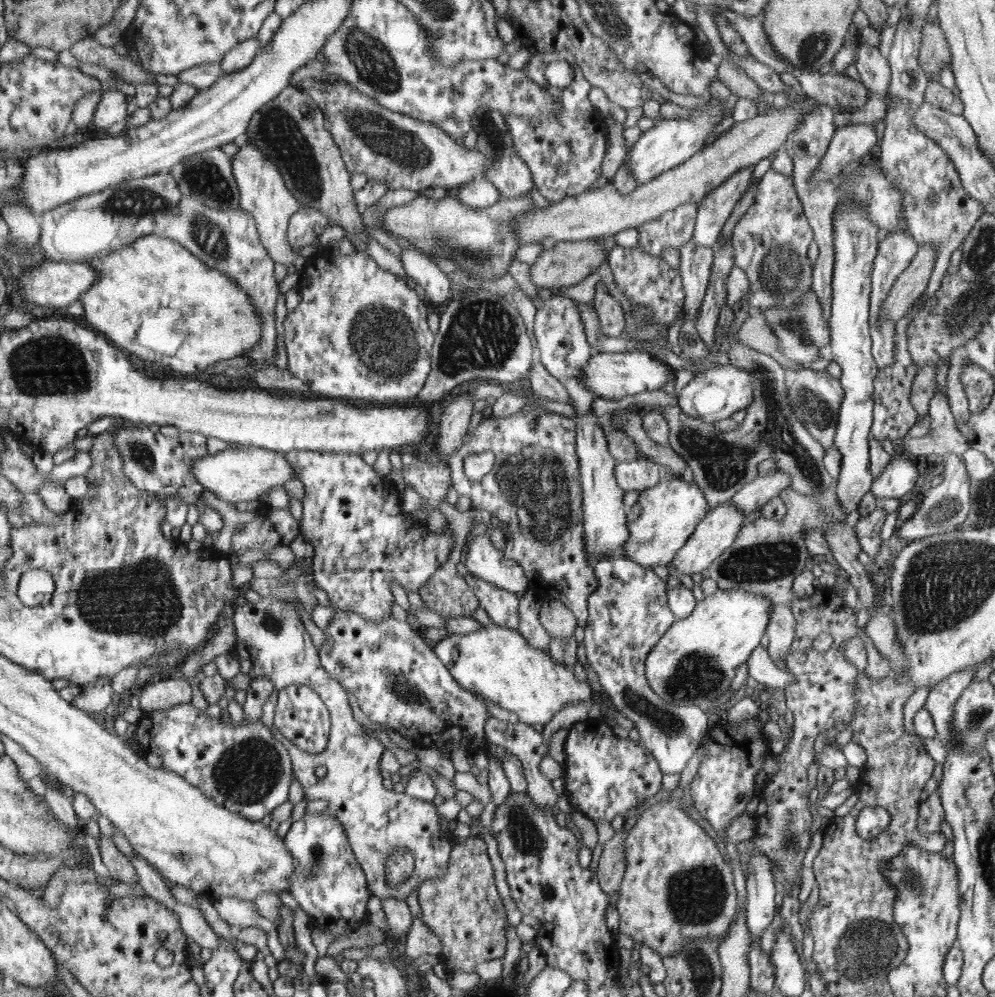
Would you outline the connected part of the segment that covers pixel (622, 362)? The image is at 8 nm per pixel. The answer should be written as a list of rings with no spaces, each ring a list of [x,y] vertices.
[[[633,351],[629,353],[598,353],[593,352],[591,360],[588,360],[587,366],[584,369],[584,382],[588,384],[588,390],[595,392],[600,398],[606,398],[606,400],[622,400],[626,396],[634,396],[634,394],[640,394],[640,392],[646,392],[646,390],[658,390],[664,388],[664,385],[668,384],[668,381],[672,380],[675,376],[675,369],[672,368],[666,362],[662,362],[658,358],[652,356],[647,352]]]

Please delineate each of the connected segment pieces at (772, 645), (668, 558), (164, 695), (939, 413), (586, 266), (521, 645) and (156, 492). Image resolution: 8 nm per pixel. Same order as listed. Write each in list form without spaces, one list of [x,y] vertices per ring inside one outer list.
[[[773,604],[769,610],[769,622],[767,625],[768,654],[775,660],[784,660],[788,647],[794,640],[796,619],[791,607],[784,604]]]
[[[664,478],[656,487],[642,491],[636,504],[627,512],[631,538],[624,544],[626,554],[623,556],[648,569],[668,566],[708,512],[706,496],[697,484],[684,482],[682,478]]]
[[[186,677],[151,680],[142,686],[139,695],[141,711],[170,710],[175,705],[191,703],[192,687]]]
[[[938,386],[936,388],[929,404],[929,414],[932,418],[929,423],[930,432],[918,439],[906,436],[902,440],[904,455],[917,458],[921,455],[937,454],[944,457],[952,454],[962,460],[971,445],[955,424],[948,397],[944,396]]]
[[[592,239],[574,242],[558,241],[552,248],[540,253],[538,259],[531,264],[530,276],[533,284],[538,288],[560,289],[582,282],[606,260],[608,260],[608,251],[605,250],[604,242]]]
[[[491,624],[468,634],[451,633],[435,645],[436,654],[444,666],[450,668],[457,683],[490,702],[498,703],[503,710],[513,712],[519,723],[545,726],[568,702],[592,700],[588,680],[574,678],[566,666],[544,650],[532,647],[517,629]]]
[[[129,425],[112,432],[124,458],[124,472],[140,491],[148,491],[156,499],[176,497],[189,505],[196,505],[206,488],[193,475],[193,465],[200,458],[208,457],[206,436],[199,433],[180,432],[177,437],[166,438],[160,432],[152,434],[148,428]]]

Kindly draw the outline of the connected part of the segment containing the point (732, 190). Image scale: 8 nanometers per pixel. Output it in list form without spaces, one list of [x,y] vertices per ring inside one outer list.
[[[752,165],[734,173],[698,202],[699,212],[696,217],[695,235],[692,239],[694,242],[710,248],[717,245],[724,224],[752,180],[754,167],[755,165]]]

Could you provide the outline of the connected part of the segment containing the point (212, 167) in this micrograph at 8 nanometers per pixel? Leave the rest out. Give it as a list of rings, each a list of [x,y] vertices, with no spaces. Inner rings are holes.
[[[221,148],[185,158],[180,163],[176,163],[175,168],[172,168],[169,173],[175,176],[185,195],[198,198],[200,202],[206,203],[216,212],[236,210],[241,204],[242,195],[239,193],[239,185],[235,179],[234,162]]]

